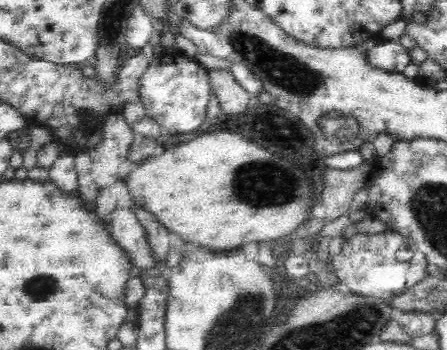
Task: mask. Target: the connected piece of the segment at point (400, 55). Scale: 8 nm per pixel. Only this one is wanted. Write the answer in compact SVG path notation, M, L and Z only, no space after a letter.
M380 40L363 52L364 62L373 69L402 73L410 63L408 50L398 40Z

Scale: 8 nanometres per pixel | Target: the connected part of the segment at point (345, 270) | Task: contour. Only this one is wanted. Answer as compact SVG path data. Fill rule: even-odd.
M388 231L371 236L366 234L353 235L348 232L342 247L341 254L329 263L335 268L337 278L346 283L354 293L360 295L392 299L427 275L425 268L428 262L424 254L421 254L420 250L415 250L414 246L403 237ZM400 248L411 249L415 254L410 254L410 260L402 262L402 260L398 260L398 254L396 254Z

